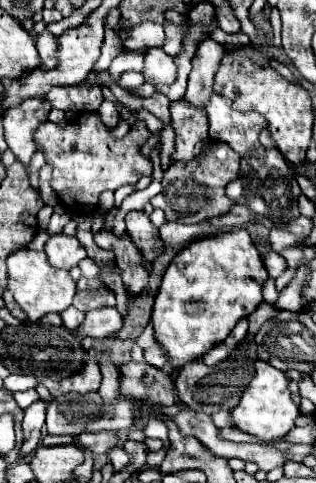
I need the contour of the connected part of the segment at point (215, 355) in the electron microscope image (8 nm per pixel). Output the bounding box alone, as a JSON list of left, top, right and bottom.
[203,319,247,367]

